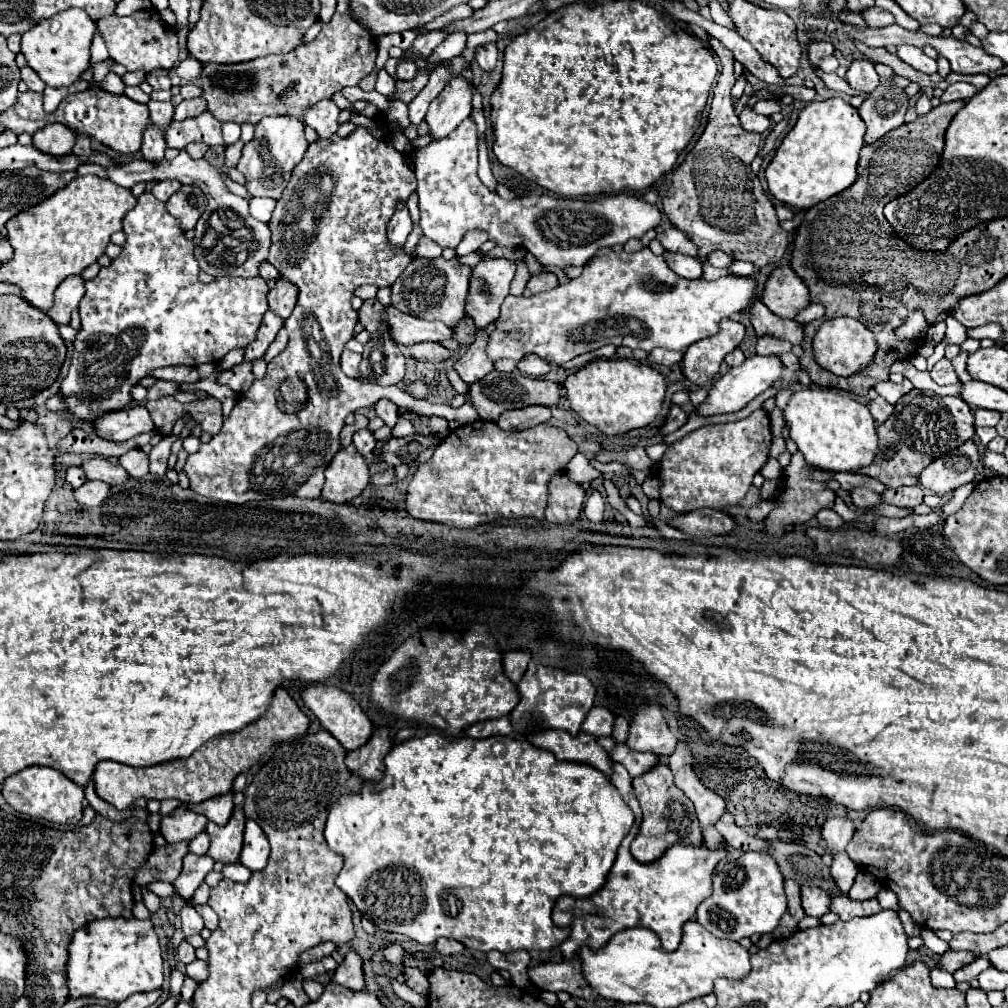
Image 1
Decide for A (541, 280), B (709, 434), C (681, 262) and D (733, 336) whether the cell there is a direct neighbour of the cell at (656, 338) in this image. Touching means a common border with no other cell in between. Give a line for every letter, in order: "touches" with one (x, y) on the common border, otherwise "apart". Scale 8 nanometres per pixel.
A: touches (546, 290)
B: apart
C: touches (677, 273)
D: touches (710, 336)

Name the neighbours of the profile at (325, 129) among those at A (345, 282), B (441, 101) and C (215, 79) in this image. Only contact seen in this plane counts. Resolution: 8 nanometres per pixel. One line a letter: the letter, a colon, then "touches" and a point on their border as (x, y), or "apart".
A: touches (327, 137)
B: apart
C: touches (313, 105)

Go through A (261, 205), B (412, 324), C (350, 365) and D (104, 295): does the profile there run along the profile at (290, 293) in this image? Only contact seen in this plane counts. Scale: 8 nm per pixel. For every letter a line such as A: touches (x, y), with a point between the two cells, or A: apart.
A: apart
B: apart
C: apart
D: touches (267, 300)

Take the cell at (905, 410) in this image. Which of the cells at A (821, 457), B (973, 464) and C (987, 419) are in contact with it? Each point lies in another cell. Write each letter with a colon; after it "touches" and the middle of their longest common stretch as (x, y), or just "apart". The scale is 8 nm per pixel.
A: touches (875, 453)
B: touches (940, 457)
C: touches (973, 419)

